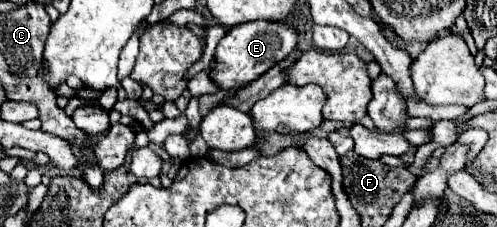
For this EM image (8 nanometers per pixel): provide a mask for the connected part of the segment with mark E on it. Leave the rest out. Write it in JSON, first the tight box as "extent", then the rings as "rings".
{"extent":[212,22,296,90],"rings":[[[246,22],[242,26],[234,26],[226,32],[226,36],[218,42],[212,72],[212,82],[222,90],[238,90],[254,78],[260,78],[266,70],[288,58],[288,54],[296,48],[296,32],[294,28],[280,22]]]}

